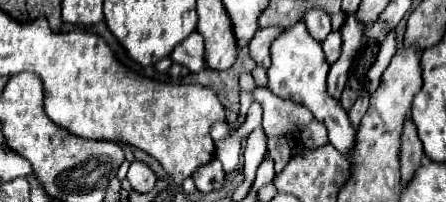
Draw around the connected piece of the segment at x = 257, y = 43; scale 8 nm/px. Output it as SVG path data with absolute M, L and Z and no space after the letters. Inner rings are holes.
M271 26L271 28L261 28L255 38L251 40L249 44L249 54L251 58L263 66L263 68L269 68L271 66L271 56L269 56L269 48L271 48L271 42L275 40L275 36L279 36L281 28L277 26Z

